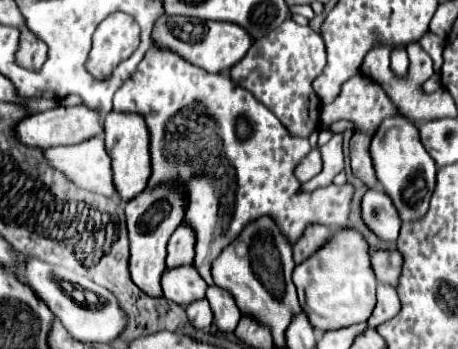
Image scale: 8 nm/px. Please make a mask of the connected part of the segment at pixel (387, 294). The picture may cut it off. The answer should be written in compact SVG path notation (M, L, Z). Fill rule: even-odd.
M379 282L377 284L377 304L375 310L369 318L369 328L377 328L379 324L383 324L385 320L389 320L393 314L399 312L399 300L397 300L397 292L393 286Z

